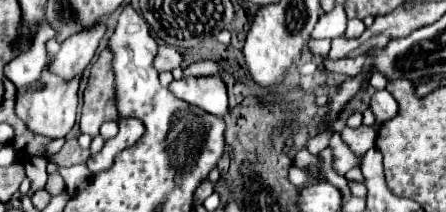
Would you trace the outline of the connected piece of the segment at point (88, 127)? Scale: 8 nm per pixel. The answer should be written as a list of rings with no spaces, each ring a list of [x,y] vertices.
[[[110,47],[100,51],[98,61],[90,69],[88,85],[84,89],[84,103],[80,115],[80,129],[92,137],[98,135],[98,127],[104,121],[118,121],[120,113],[116,107],[116,89],[114,89],[114,53]]]

